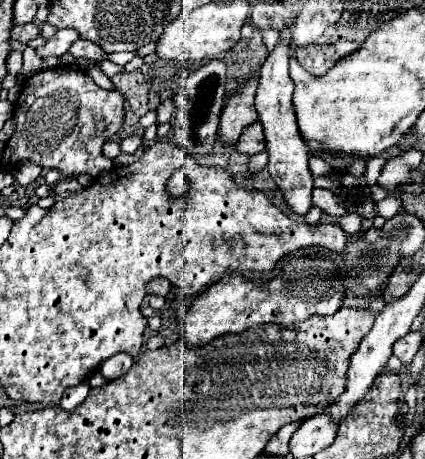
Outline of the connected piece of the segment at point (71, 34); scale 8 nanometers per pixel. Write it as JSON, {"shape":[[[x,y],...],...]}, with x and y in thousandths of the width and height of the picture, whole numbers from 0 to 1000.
{"shape":[[[136,63],[132,76],[122,85],[113,85],[99,102],[89,102],[89,120],[94,124],[146,124],[151,115],[160,115],[160,107],[169,102],[169,94],[184,85],[184,68],[174,63]]]}

